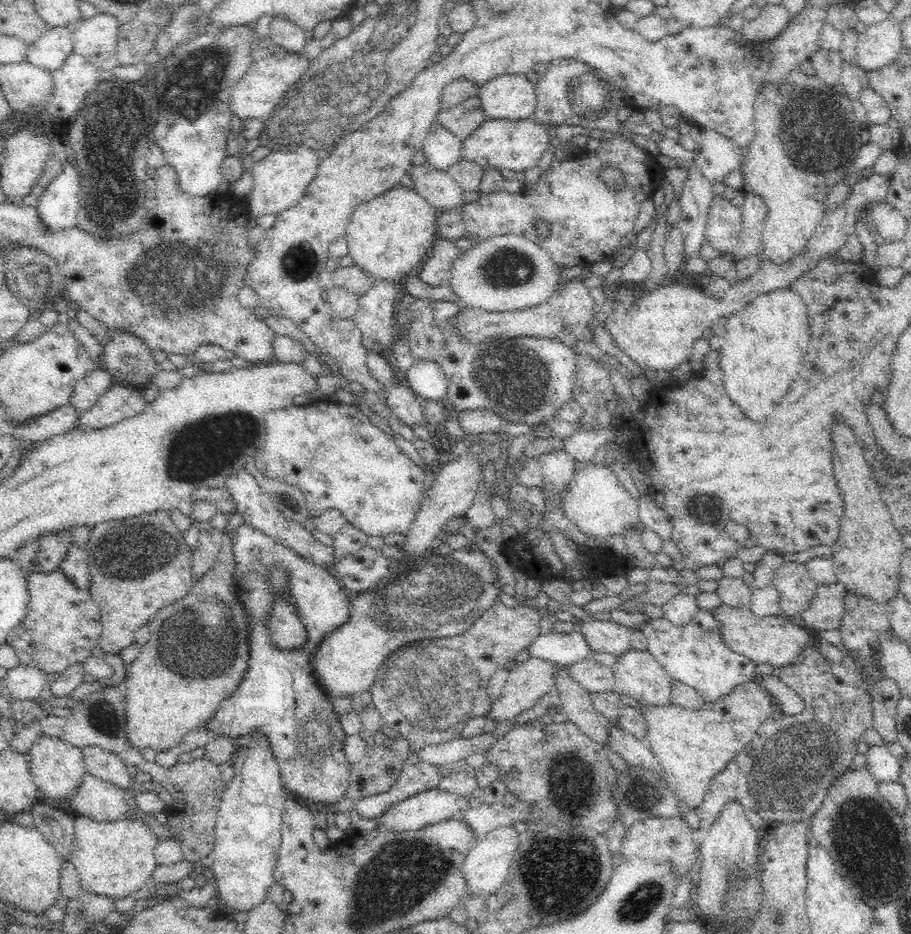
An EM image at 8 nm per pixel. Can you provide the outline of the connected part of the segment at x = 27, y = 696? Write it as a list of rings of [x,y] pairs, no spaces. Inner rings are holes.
[[[18,665],[8,669],[4,682],[16,699],[33,701],[40,698],[47,677],[39,668]]]

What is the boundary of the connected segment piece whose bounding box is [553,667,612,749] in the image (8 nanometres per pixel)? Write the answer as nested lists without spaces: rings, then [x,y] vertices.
[[[560,667],[553,677],[568,721],[572,721],[578,730],[601,748],[611,749],[612,745],[609,741],[611,720],[594,708],[591,693],[576,683],[564,667]]]

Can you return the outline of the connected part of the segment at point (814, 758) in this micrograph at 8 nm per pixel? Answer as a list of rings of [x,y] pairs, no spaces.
[[[812,643],[802,651],[798,662],[785,667],[776,667],[774,672],[804,701],[802,712],[794,715],[796,726],[781,730],[778,719],[764,721],[755,736],[749,740],[749,745],[734,757],[724,770],[712,778],[702,804],[696,808],[700,820],[699,836],[712,826],[730,800],[737,800],[746,810],[757,812],[763,820],[809,823],[812,814],[820,808],[832,782],[851,767],[852,758],[857,754],[855,742],[862,739],[865,730],[873,728],[872,699],[871,693],[868,693],[868,690],[873,688],[873,684],[868,685],[862,680],[860,672],[856,671],[854,660],[849,655],[845,655],[841,663],[832,663],[820,654],[816,643]]]

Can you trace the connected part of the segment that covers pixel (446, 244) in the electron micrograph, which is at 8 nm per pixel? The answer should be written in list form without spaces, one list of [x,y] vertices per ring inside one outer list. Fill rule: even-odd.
[[[437,237],[430,253],[422,262],[419,279],[434,286],[447,284],[451,278],[452,262],[462,254],[455,241]]]

